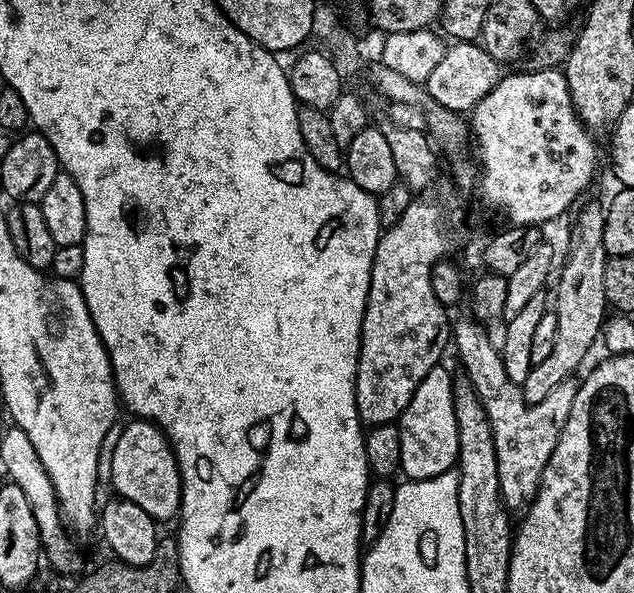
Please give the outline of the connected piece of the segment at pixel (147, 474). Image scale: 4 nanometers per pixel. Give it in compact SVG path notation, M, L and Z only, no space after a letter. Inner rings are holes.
M134 418L131 421L130 425L127 423L123 427L120 442L116 442L116 450L108 466L110 480L118 491L115 493L121 499L136 502L136 506L154 517L155 521L173 521L182 507L182 476L178 473L174 449L162 429L151 420Z

